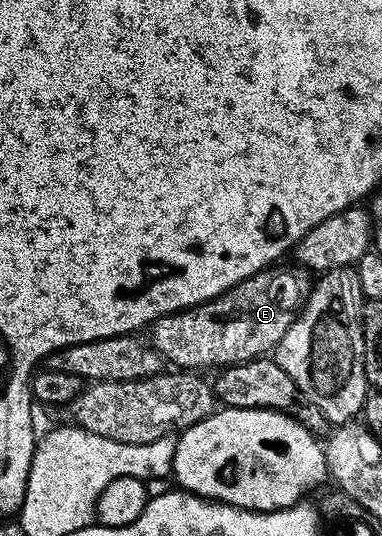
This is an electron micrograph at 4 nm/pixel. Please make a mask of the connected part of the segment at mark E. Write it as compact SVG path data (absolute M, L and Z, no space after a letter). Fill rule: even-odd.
M276 264L269 269L259 270L254 276L242 280L238 285L230 287L226 292L211 298L209 302L203 302L200 306L191 306L189 310L179 310L162 316L150 327L152 347L164 357L165 363L181 371L193 372L203 371L203 366L236 366L240 362L271 355L282 336L286 336L286 328L294 324L297 314L302 309L302 300L307 299L310 289L307 273L300 272L302 274L296 275L290 267L282 265Z

